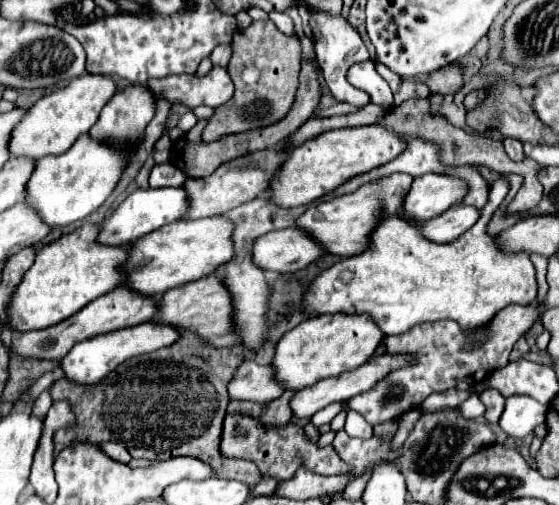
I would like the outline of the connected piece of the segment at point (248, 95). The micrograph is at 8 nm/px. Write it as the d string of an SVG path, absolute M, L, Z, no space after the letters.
M253 21L249 29L235 33L233 57L227 71L235 83L235 95L229 103L215 109L215 115L209 119L203 131L205 141L213 141L221 135L267 127L287 115L295 99L301 71L301 43L297 37L283 35L273 21Z

